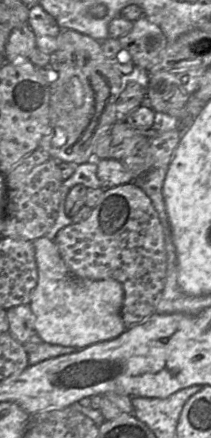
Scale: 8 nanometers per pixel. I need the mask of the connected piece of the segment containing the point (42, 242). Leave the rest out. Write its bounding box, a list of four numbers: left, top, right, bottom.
[29,236,126,348]

